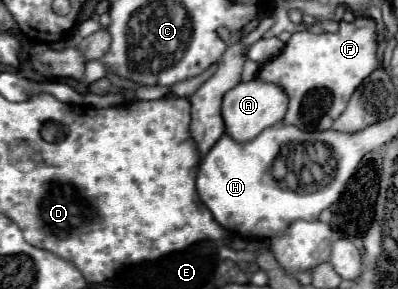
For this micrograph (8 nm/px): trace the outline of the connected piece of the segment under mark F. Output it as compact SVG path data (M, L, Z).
M355 16L353 22L341 20L337 32L295 32L285 44L285 50L261 66L259 78L265 82L275 82L287 92L289 110L283 124L295 124L311 132L331 128L345 110L355 88L375 68L379 68L375 20L367 16Z

